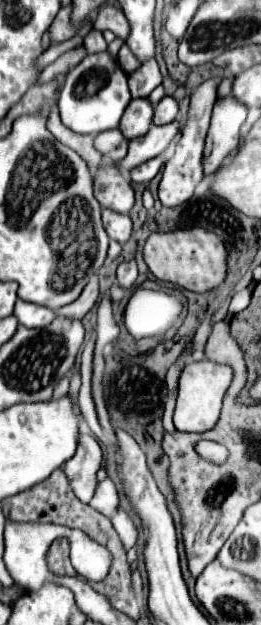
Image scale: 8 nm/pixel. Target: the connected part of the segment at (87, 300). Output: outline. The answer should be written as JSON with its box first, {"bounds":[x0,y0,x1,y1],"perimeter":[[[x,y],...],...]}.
{"bounds":[55,276,99,320],"perimeter":[[[93,276],[89,280],[89,284],[85,286],[85,290],[81,292],[81,296],[75,302],[71,302],[71,304],[55,310],[55,314],[57,316],[65,316],[65,318],[77,318],[77,320],[81,320],[95,306],[97,300],[99,300],[99,280],[97,280],[97,276]]]}

